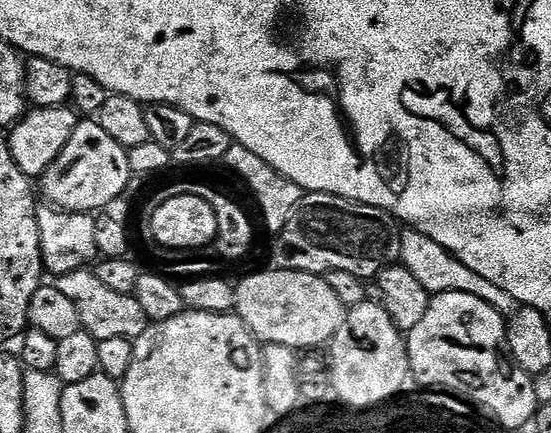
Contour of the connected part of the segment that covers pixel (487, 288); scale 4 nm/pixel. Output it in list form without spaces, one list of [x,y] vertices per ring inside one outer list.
[[[407,227],[400,232],[399,256],[401,264],[409,271],[413,271],[413,276],[421,282],[421,287],[425,287],[432,295],[465,291],[469,295],[477,295],[477,299],[485,299],[485,303],[489,303],[504,315],[514,313],[517,308],[517,303],[513,295],[509,295],[509,291],[501,291],[501,287],[489,283],[489,279],[481,279],[477,271],[469,271],[469,267],[465,267],[465,263],[461,263],[449,250],[441,247],[441,243],[429,239],[424,233],[419,233],[415,229]]]

